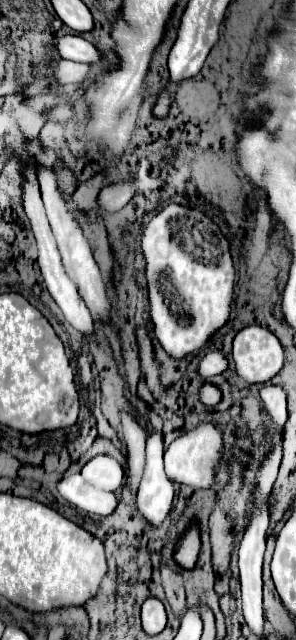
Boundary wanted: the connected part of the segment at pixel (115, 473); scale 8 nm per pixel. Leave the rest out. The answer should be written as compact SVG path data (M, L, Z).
M94 456L80 470L82 478L100 490L118 490L124 486L124 470L118 460L110 456Z

